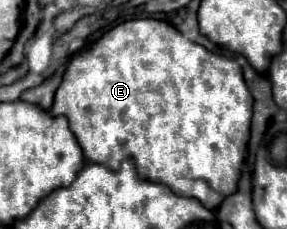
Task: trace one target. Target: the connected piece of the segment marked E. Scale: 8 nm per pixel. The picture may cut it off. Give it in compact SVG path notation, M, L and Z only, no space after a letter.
M131 19L131 21L123 21L119 25L115 25L113 29L105 31L93 45L83 47L79 51L73 53L65 73L63 73L63 81L55 93L55 101L51 107L51 115L53 117L67 117L71 131L75 133L81 149L83 149L83 157L85 161L93 161L93 163L101 163L101 165L109 165L115 163L115 159L123 161L123 159L135 159L137 165L137 173L143 179L149 181L157 181L163 183L167 187L171 187L171 191L175 191L177 195L183 197L193 197L197 201L203 203L203 207L207 209L217 209L219 203L231 195L237 189L237 181L241 175L241 169L245 161L247 141L250 138L251 125L251 107L253 107L253 97L249 87L245 85L241 67L235 59L217 55L207 51L203 45L197 45L189 39L185 39L173 25L165 23L165 21L157 21L157 19Z

